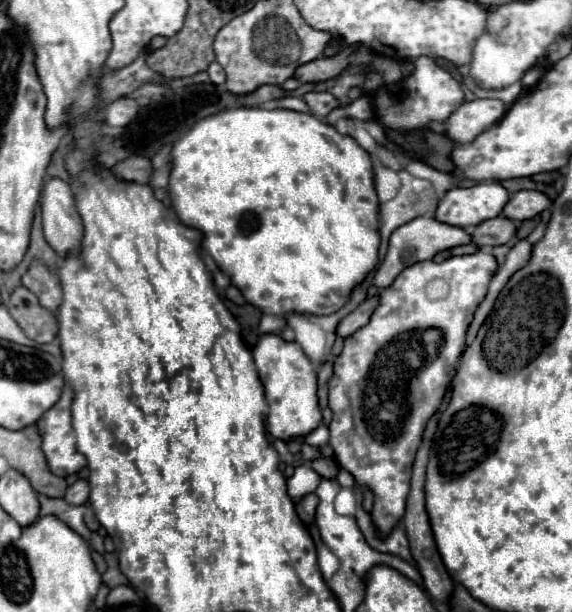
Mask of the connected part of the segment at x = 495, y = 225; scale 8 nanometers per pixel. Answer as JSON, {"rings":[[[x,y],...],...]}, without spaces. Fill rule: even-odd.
{"rings":[[[495,217],[489,221],[479,223],[477,227],[471,229],[471,237],[479,247],[485,245],[505,245],[515,237],[517,225],[513,221],[509,221],[507,217]]]}

